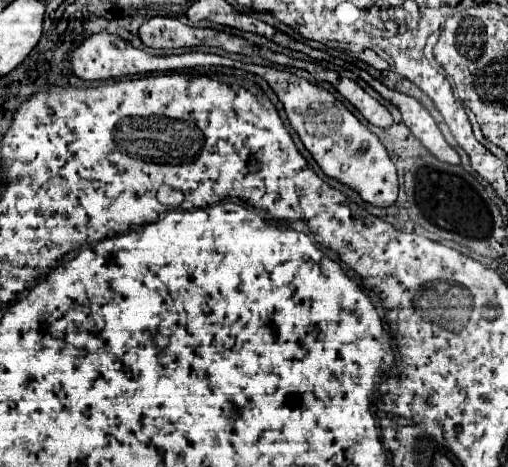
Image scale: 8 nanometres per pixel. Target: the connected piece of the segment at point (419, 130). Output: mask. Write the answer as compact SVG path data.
M365 70L359 72L359 77L363 79L367 85L371 85L381 97L385 97L387 101L391 101L393 105L399 107L405 125L411 129L411 133L413 133L437 159L441 159L441 161L445 161L445 163L453 163L453 165L459 163L457 151L445 141L445 137L443 137L443 133L439 131L435 119L429 115L429 111L427 111L415 97L409 97L409 95L403 95L403 93L399 93L399 91L387 89L381 81L373 79Z

